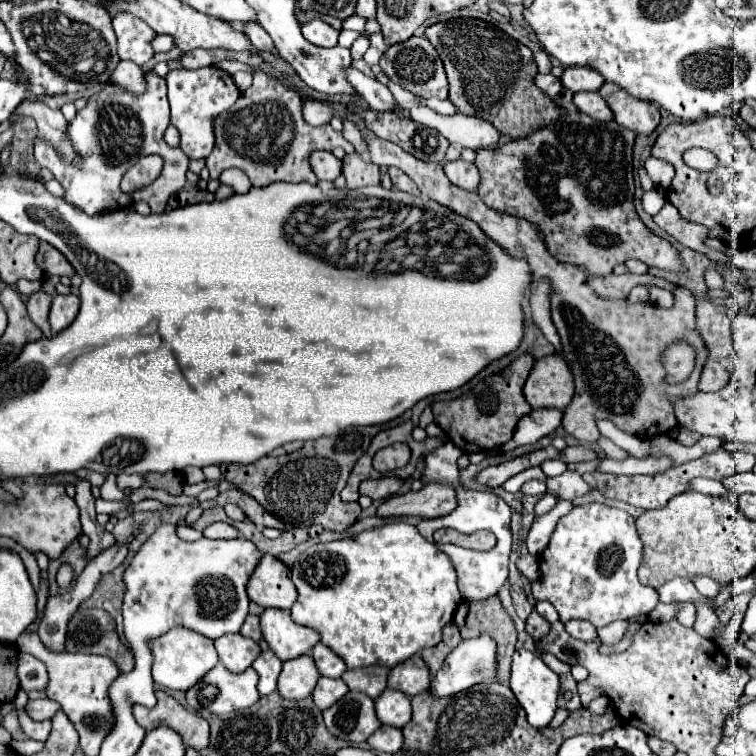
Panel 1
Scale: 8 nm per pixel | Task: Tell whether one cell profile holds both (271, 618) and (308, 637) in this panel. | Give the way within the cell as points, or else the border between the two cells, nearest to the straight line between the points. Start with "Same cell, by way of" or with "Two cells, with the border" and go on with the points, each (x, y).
Same cell, by way of (286, 635)

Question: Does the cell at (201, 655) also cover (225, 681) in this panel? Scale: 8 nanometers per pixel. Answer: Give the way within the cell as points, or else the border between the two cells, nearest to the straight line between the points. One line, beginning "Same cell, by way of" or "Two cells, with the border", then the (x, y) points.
Two cells, with the border (185, 692), (191, 689), (192, 685), (198, 683), (219, 662)

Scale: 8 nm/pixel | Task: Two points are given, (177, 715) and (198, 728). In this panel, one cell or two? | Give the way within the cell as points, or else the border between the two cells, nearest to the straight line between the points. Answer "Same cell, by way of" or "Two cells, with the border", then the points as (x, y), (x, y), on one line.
Same cell, by way of (188, 722)

